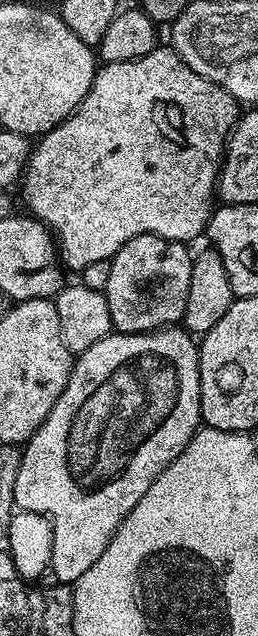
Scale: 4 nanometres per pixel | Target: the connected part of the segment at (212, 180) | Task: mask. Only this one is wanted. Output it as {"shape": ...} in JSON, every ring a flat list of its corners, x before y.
{"shape":[[155,47,151,53,140,59,128,59,128,63,105,63,95,72,94,82,88,95,78,104,77,111,48,132,37,138,36,144,30,150,30,157,26,160,25,170,20,178,22,185,22,201,27,205,29,216,42,221,46,228,54,235,58,247,60,260,67,270,81,271,90,263,100,260,109,261,128,243,128,239,136,239,145,233,163,237,169,241,190,243,193,237,201,238,210,221,210,214,216,205,216,186,218,184,218,170,222,167,222,158,226,151,226,143,234,126,238,124,240,116,239,102,235,101,228,91,224,91,216,83,204,79,204,75,196,75,192,67,188,67,173,48]]}

